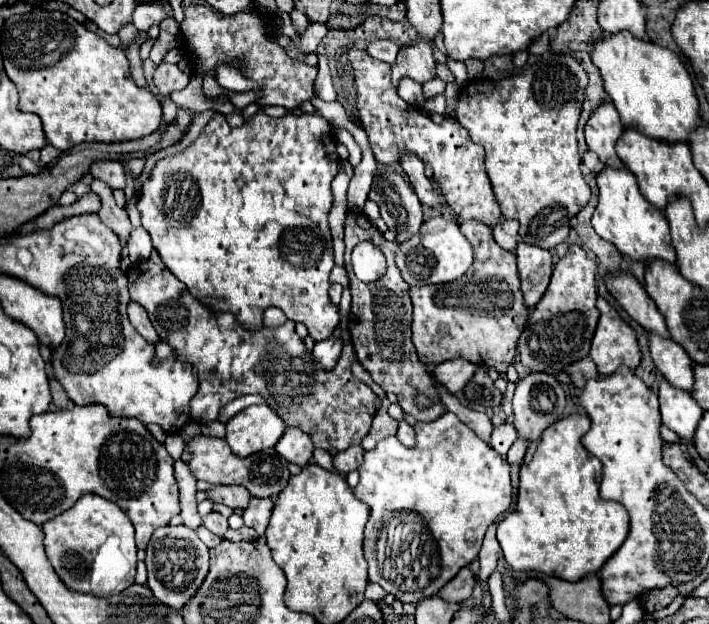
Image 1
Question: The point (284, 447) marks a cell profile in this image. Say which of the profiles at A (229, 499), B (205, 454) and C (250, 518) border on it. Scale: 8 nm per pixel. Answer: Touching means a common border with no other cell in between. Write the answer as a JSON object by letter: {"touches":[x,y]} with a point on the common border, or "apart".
{"A":"apart","B":{"touches":[280,455]},"C":"apart"}

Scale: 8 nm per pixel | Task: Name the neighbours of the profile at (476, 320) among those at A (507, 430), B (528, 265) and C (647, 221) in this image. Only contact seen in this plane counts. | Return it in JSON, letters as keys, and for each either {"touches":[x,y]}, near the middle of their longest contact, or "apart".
{"A":"apart","B":{"touches":[519,283]},"C":"apart"}

